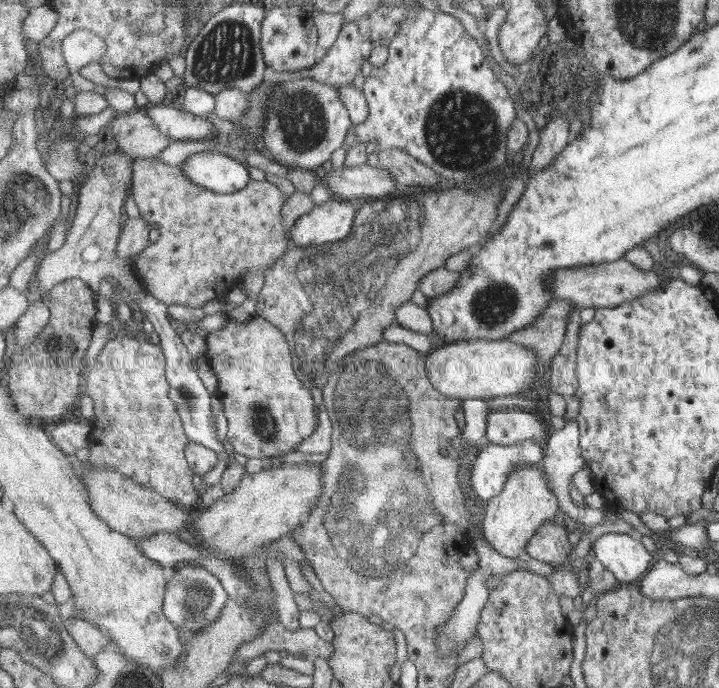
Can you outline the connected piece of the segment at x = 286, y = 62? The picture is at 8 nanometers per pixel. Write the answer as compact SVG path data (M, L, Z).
M277 6L262 23L262 50L267 67L276 72L298 74L313 68L320 59L319 34L313 16L298 7Z

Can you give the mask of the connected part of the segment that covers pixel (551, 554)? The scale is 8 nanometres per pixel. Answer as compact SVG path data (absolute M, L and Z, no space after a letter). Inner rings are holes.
M551 521L547 522L529 542L526 554L554 565L565 563L574 549L569 545L569 536L561 524L555 526Z

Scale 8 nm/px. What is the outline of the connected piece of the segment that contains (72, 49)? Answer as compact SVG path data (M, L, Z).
M78 29L65 38L63 53L73 70L81 70L83 66L98 63L107 52L107 42L99 34L88 29Z

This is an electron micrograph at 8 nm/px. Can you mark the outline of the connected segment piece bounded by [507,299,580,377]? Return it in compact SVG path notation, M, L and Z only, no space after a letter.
M557 299L549 304L549 308L535 320L535 324L507 336L515 343L535 349L539 357L539 366L537 366L539 377L545 374L545 368L552 364L561 346L564 346L567 320L569 316L573 316L573 312L579 310L573 301Z

